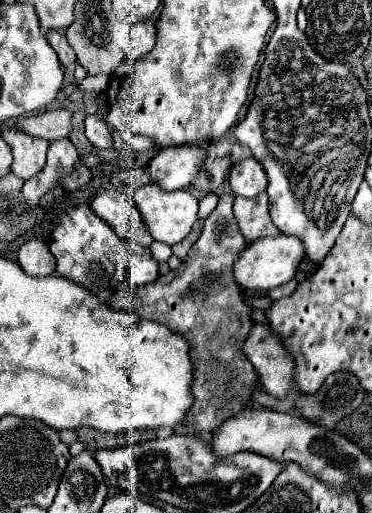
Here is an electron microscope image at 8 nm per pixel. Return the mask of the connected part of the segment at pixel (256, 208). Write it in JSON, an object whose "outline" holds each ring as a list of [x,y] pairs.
{"outline":[[[262,192],[256,198],[236,196],[234,216],[238,220],[240,232],[244,234],[246,242],[254,242],[254,240],[264,238],[264,236],[278,236],[280,234],[280,230],[270,220],[268,208],[270,208],[270,204],[268,204],[266,192]]]}

